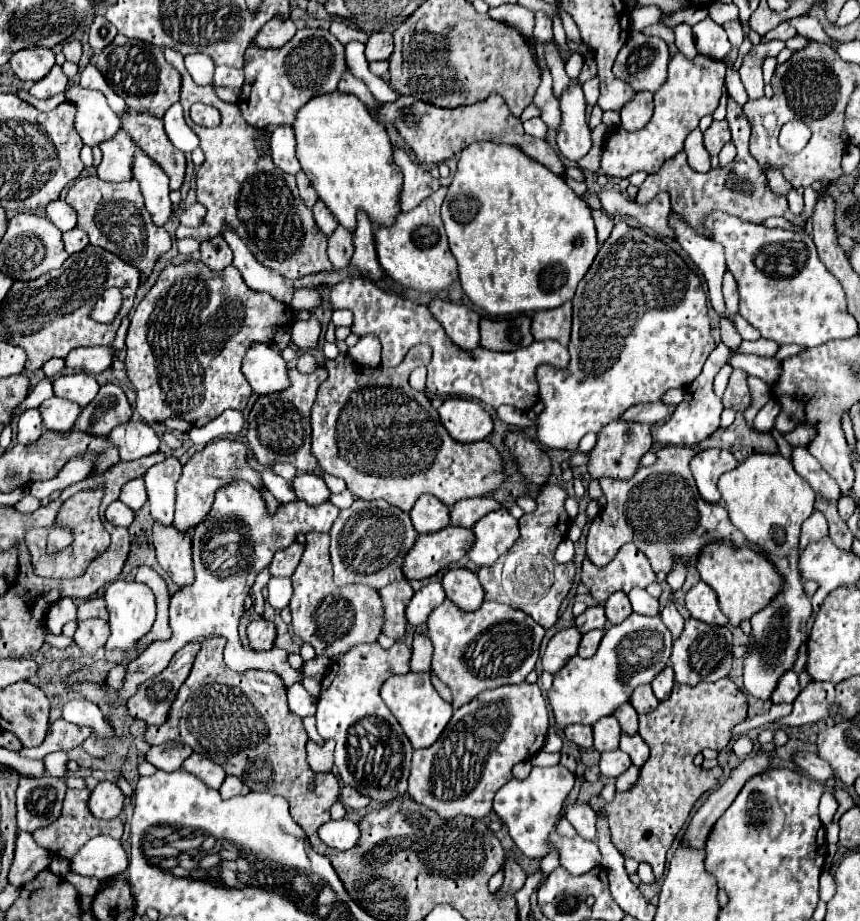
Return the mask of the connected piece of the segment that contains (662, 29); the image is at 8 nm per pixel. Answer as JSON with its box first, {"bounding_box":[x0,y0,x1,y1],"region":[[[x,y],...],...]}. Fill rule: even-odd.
{"bounding_box":[641,23,675,44],"region":[[[655,23],[651,28],[645,28],[641,31],[643,34],[662,38],[667,44],[675,42],[675,35],[671,28],[660,23]]]}

